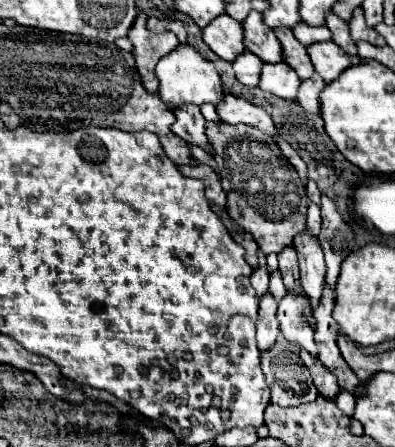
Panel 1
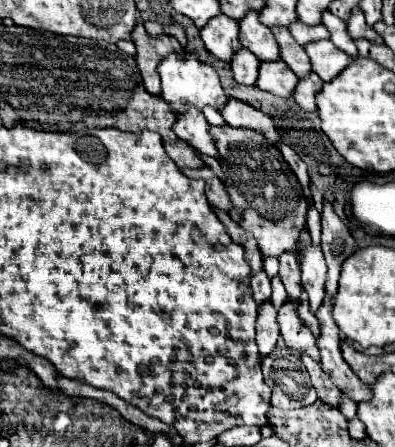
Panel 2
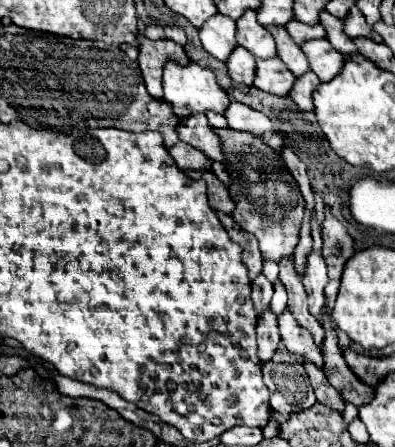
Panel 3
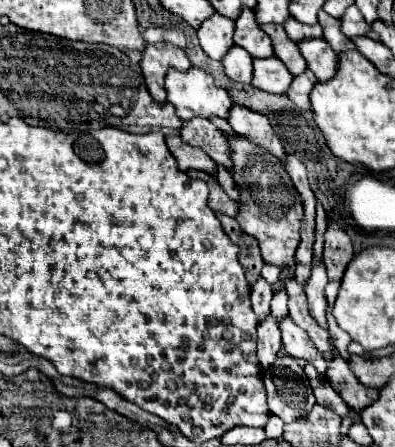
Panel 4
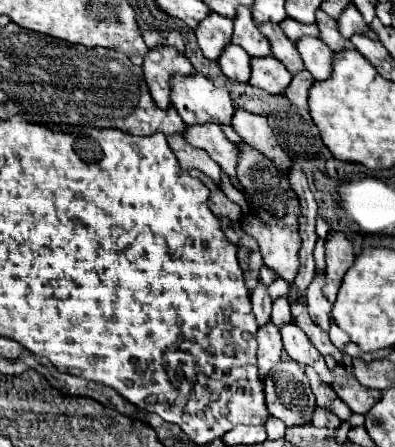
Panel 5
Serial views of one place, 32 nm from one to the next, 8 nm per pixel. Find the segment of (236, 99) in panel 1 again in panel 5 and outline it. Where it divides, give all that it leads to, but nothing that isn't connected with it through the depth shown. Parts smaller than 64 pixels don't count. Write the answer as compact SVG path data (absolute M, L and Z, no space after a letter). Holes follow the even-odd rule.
M236 108L236 116L232 116L232 128L238 132L238 136L244 142L248 142L256 150L260 150L262 154L272 158L280 170L286 172L290 168L290 158L280 148L276 134L272 132L272 128L268 126L268 120L264 120L264 116L256 116L256 114L244 112L242 108Z

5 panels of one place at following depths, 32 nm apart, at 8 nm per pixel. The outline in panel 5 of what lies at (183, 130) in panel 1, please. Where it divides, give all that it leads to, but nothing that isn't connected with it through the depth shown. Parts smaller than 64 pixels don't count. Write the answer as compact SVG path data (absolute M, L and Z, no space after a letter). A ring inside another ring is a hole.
M192 124L192 128L186 126L184 138L188 140L188 144L206 150L210 158L218 162L218 166L232 178L234 186L242 190L236 178L236 170L234 170L236 168L236 146L230 144L230 140L224 136L218 124Z

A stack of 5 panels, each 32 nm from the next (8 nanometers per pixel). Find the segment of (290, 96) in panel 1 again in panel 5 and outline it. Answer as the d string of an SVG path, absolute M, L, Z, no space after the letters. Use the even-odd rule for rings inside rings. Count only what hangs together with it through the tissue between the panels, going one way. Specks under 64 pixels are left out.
M274 56L252 58L252 76L250 76L252 86L272 94L282 94L284 88L288 88L290 80L292 74Z

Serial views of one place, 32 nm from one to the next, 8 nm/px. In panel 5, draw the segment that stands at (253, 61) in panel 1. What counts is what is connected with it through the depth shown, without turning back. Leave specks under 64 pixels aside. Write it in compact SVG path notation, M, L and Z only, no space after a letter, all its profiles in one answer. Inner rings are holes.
M228 44L222 56L218 58L218 64L230 80L248 82L248 72L252 72L252 68L250 68L250 56L248 52L244 52L244 48L236 44Z

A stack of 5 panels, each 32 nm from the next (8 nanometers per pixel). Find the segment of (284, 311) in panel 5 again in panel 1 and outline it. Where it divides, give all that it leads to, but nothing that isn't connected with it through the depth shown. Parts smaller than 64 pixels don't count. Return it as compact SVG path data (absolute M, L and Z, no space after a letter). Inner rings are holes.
M276 270L276 272L270 274L270 292L272 292L272 296L274 296L276 300L280 300L280 296L286 294L286 288L284 288L284 282L282 282L282 274L280 274L280 270Z

